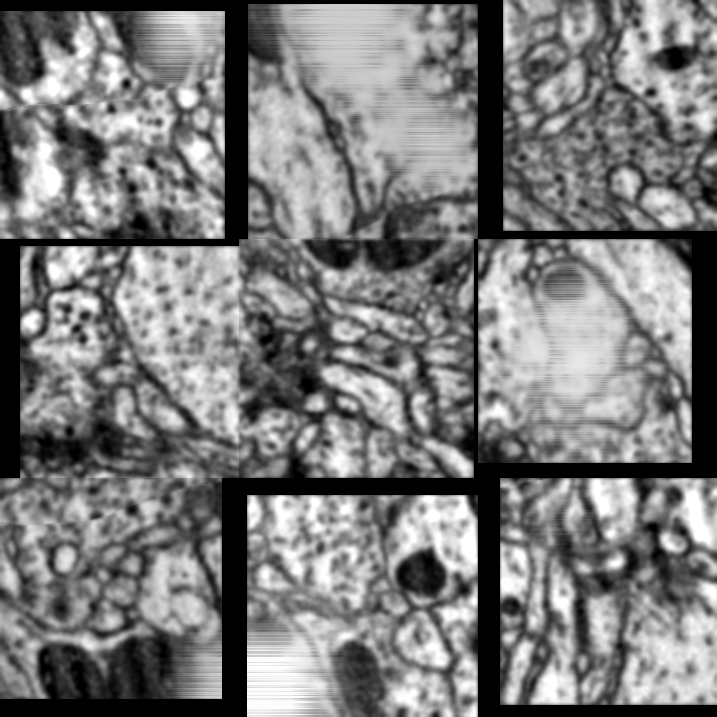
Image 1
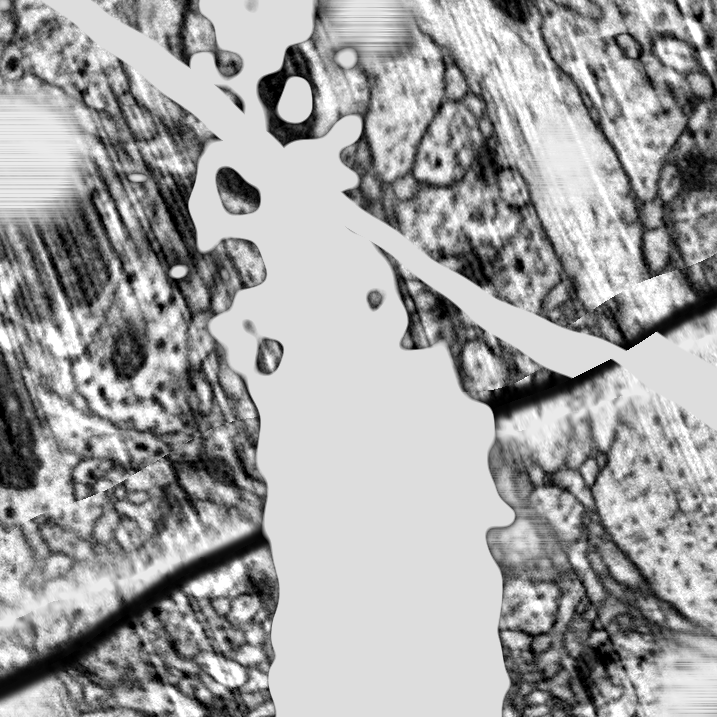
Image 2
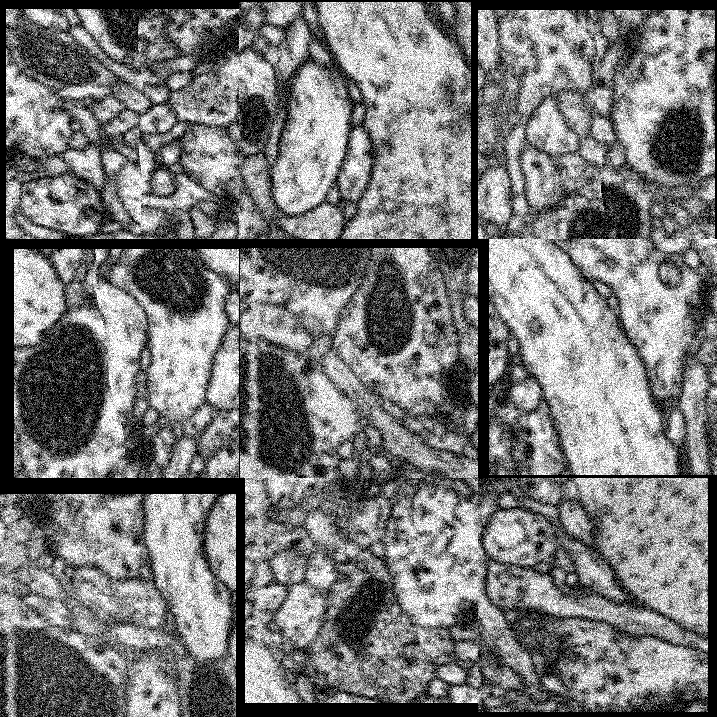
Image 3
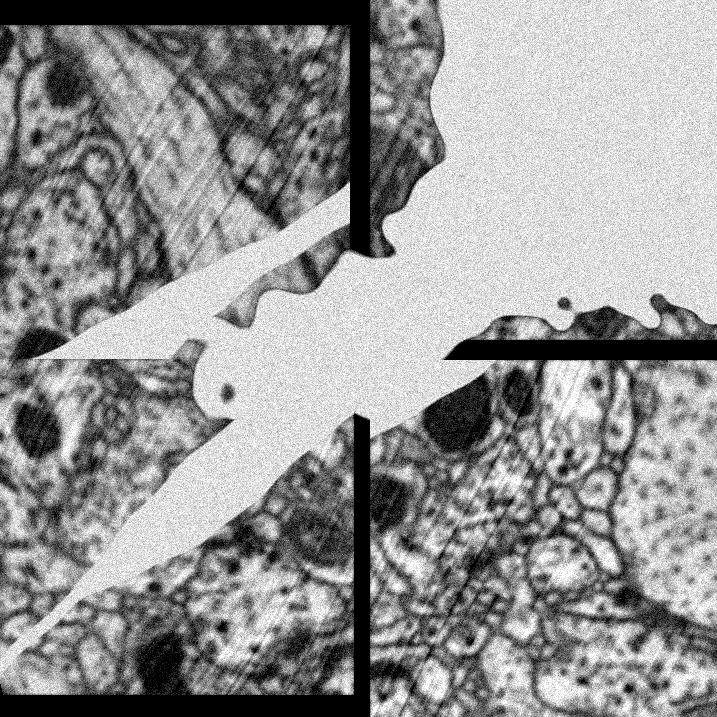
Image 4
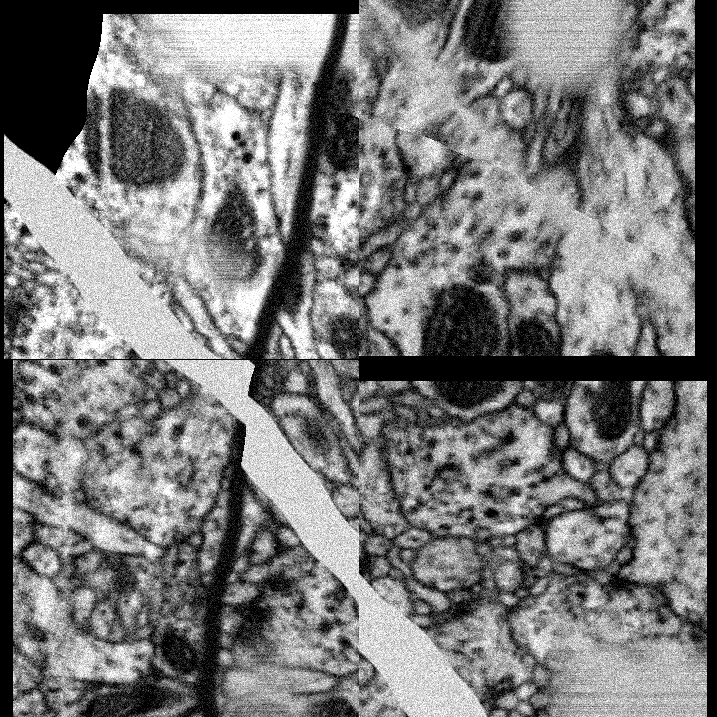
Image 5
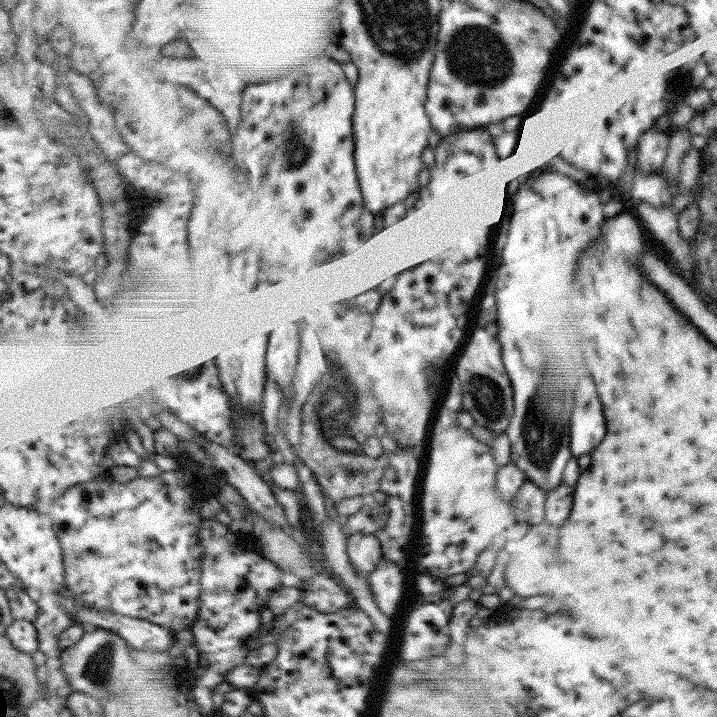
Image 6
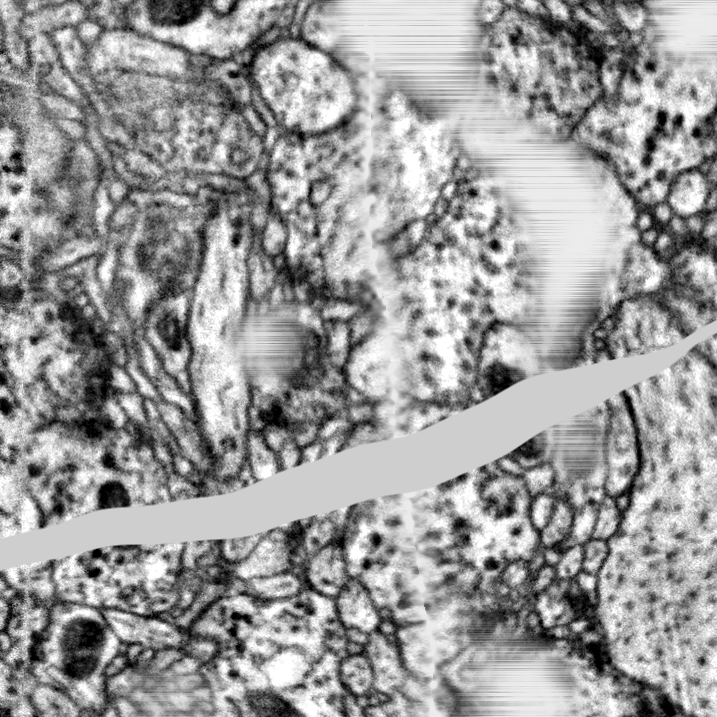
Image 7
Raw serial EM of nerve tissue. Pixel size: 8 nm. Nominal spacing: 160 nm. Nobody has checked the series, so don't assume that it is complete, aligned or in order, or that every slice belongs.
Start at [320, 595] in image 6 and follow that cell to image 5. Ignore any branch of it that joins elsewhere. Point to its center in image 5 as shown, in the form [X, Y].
[348, 501]

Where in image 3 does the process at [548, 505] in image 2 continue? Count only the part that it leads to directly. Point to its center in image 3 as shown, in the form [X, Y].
[536, 485]

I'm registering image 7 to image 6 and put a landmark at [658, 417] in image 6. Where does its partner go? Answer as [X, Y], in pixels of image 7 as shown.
[696, 465]

